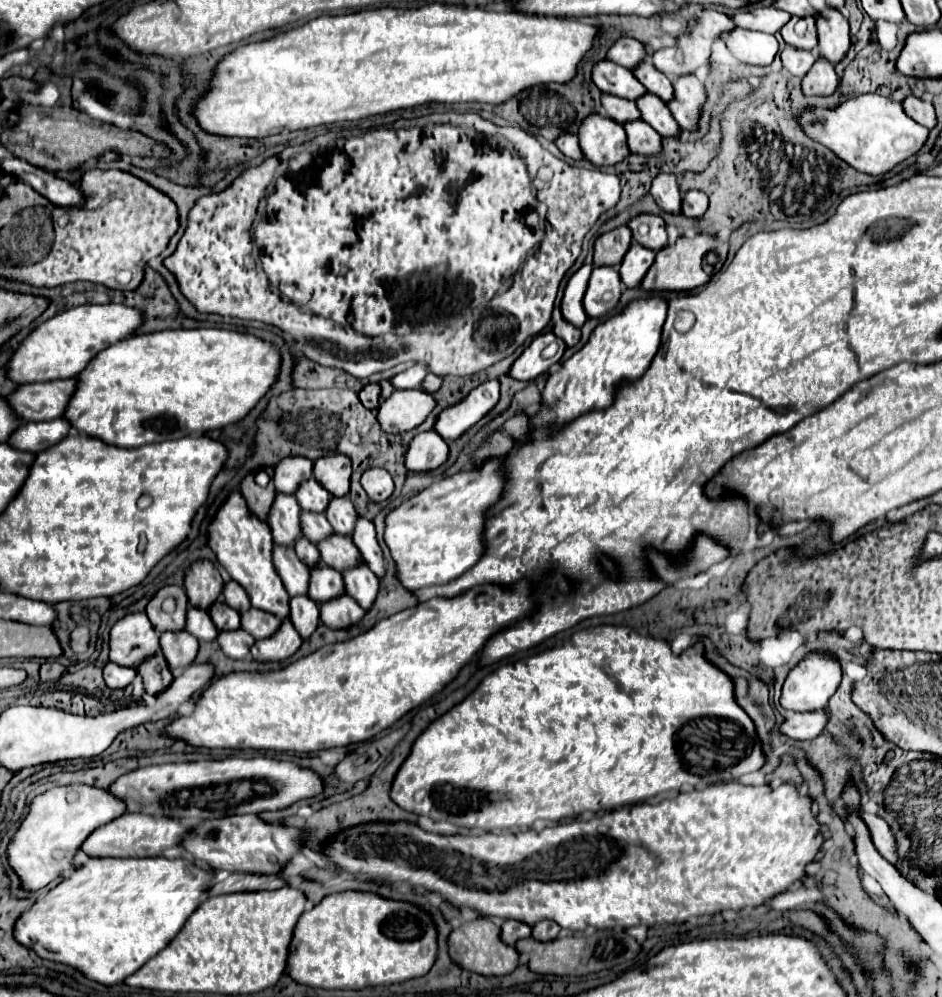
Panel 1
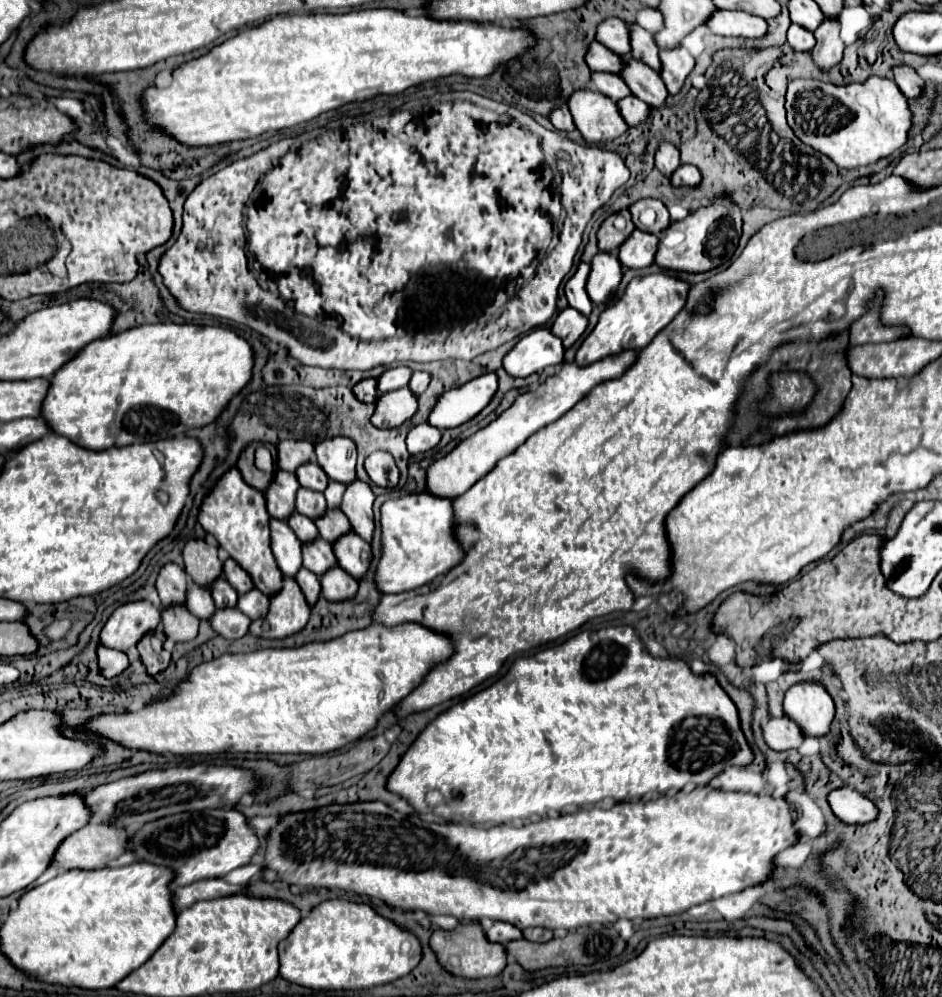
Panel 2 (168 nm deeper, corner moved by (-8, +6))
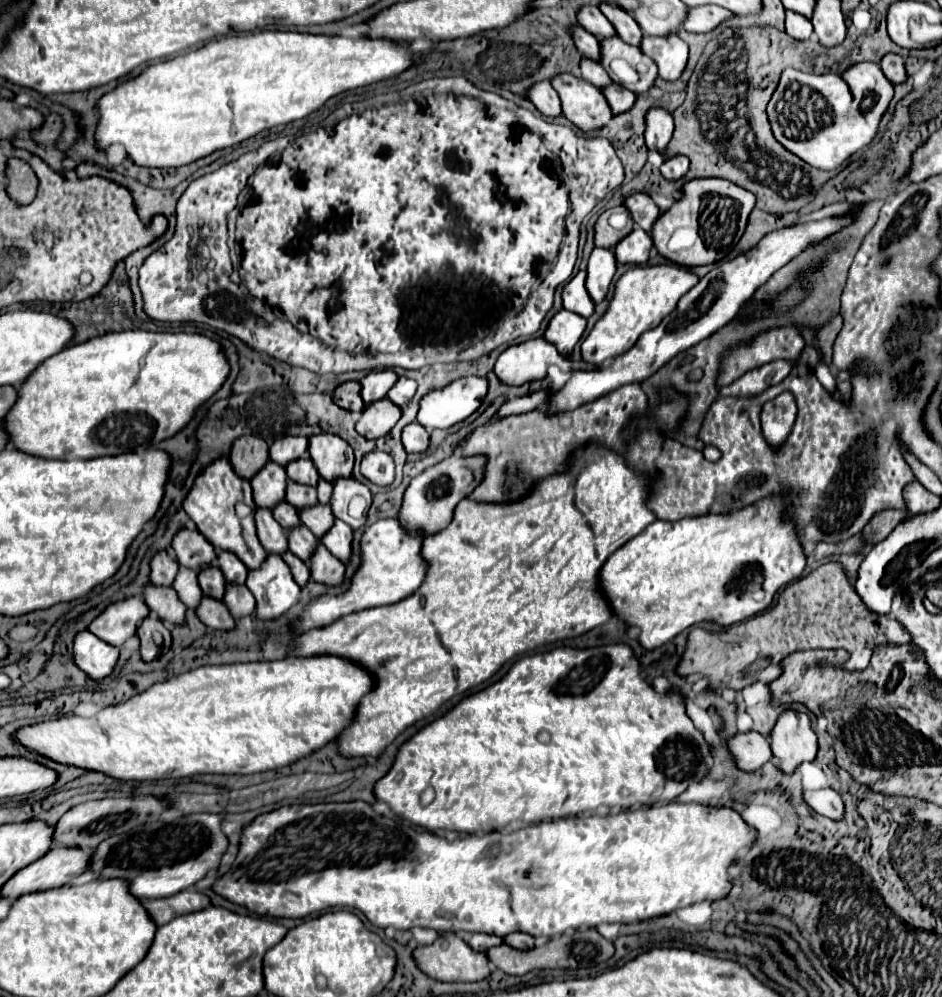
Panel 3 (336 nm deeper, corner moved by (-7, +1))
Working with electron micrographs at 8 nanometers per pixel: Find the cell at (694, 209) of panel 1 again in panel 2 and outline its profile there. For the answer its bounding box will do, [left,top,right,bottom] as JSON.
[670,163,700,187]

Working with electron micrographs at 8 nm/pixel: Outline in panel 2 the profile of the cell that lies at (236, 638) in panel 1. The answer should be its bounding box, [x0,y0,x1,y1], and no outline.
[210,607,250,639]

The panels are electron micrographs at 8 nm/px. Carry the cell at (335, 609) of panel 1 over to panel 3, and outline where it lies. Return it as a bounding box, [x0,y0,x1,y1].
[309,544,345,588]

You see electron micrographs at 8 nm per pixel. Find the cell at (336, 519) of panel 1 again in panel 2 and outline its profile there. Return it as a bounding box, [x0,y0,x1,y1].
[324,481,346,507]

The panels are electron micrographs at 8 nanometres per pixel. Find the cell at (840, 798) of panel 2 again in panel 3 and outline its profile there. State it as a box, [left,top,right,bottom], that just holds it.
[803,788,845,820]

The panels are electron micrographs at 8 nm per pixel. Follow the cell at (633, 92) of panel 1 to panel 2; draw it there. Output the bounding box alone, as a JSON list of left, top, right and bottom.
[586,41,622,73]

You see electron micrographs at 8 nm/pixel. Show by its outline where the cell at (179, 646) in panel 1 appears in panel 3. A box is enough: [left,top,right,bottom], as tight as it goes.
[145,584,185,626]

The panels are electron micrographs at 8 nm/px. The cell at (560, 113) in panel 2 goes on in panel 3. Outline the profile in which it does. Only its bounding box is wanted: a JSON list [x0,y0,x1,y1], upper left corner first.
[529,84,563,118]

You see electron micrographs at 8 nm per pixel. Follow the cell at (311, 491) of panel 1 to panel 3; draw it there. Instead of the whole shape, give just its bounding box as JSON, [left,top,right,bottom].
[287,456,321,486]

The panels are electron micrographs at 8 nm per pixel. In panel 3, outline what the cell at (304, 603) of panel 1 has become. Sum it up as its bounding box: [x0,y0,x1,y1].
[283,552,311,586]

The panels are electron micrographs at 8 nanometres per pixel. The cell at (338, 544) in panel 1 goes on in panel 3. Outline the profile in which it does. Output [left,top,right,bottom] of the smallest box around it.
[299,504,335,540]

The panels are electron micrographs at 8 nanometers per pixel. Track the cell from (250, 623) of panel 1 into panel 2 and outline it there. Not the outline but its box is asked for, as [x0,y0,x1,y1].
[238,589,270,619]

